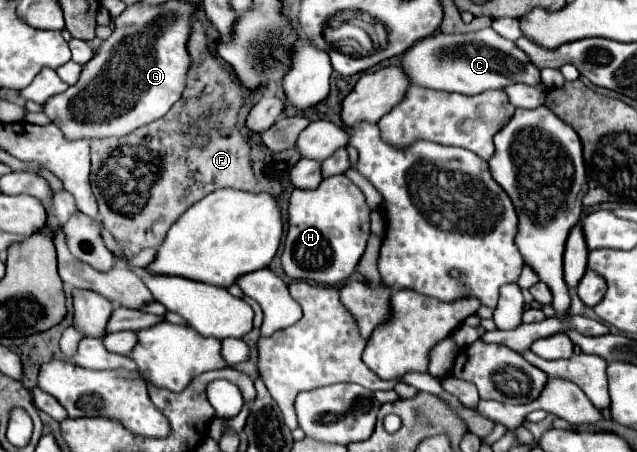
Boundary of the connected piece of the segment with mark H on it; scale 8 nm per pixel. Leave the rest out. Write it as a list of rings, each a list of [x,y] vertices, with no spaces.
[[[335,175],[331,179],[323,179],[317,189],[295,189],[289,201],[289,233],[283,243],[281,267],[293,279],[305,279],[317,285],[337,285],[347,279],[355,265],[359,263],[367,239],[369,239],[369,221],[371,209],[367,207],[363,191],[355,187],[345,175]]]

